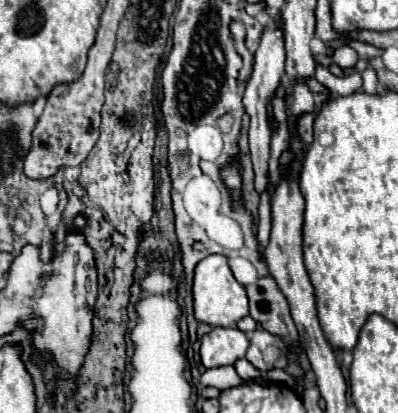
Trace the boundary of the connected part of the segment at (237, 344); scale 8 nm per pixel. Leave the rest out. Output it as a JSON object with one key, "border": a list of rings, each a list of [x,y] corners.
{"border":[[[236,326],[212,328],[212,332],[208,332],[202,338],[200,360],[204,368],[218,368],[218,366],[234,364],[238,358],[246,356],[248,346],[250,346],[248,336]]]}

